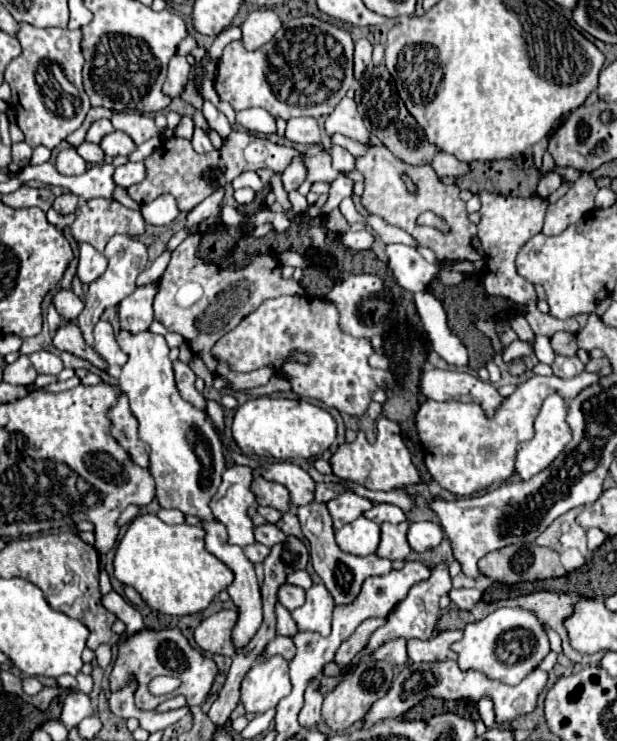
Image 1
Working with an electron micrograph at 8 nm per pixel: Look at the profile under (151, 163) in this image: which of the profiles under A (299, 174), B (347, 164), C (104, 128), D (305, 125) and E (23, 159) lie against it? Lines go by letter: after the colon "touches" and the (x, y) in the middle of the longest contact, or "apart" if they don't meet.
A: touches (301, 161)
B: touches (332, 165)
C: apart
D: touches (310, 145)
E: apart

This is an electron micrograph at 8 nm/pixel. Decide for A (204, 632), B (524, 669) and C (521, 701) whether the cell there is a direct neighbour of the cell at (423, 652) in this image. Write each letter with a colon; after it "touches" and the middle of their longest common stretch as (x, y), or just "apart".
A: apart
B: touches (455, 642)
C: touches (433, 661)

